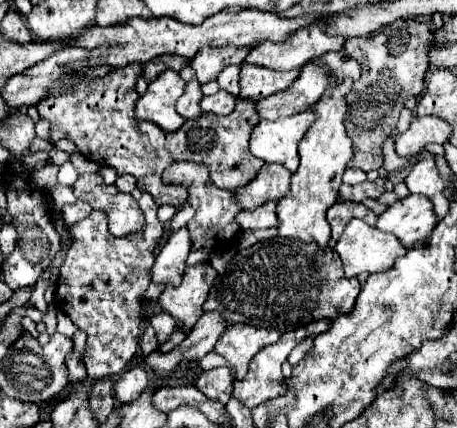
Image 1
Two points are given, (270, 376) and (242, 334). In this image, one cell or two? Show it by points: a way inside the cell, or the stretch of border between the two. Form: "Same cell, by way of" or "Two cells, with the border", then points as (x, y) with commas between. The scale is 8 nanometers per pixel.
Two cells, with the border (235, 381), (245, 379), (253, 357), (261, 349), (280, 341), (282, 334)

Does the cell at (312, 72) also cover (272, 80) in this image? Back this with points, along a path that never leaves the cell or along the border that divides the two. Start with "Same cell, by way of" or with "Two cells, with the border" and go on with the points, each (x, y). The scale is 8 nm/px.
Two cells, with the border (257, 100), (265, 99), (265, 97), (269, 97), (269, 95), (277, 94), (277, 91), (284, 91), (286, 88), (289, 88), (297, 80), (300, 70)

